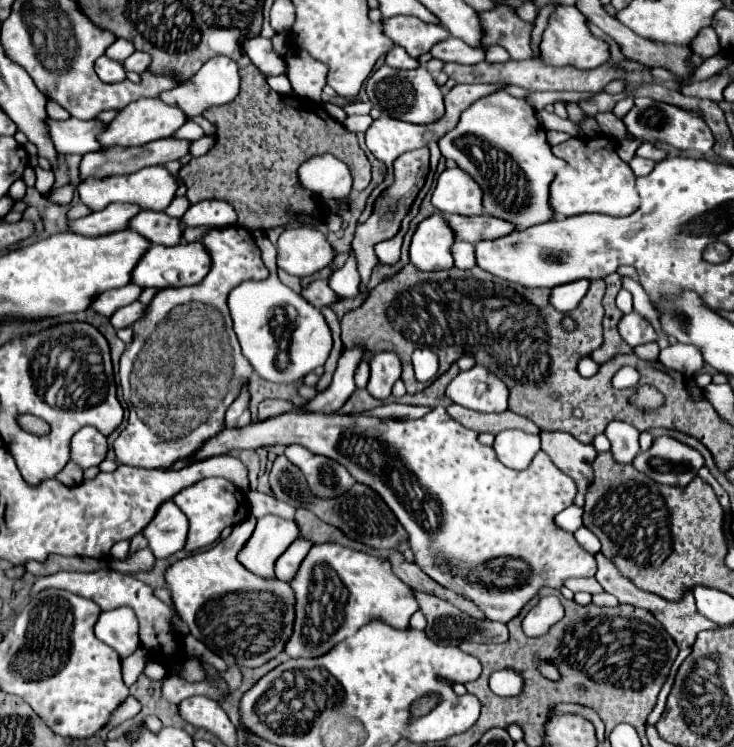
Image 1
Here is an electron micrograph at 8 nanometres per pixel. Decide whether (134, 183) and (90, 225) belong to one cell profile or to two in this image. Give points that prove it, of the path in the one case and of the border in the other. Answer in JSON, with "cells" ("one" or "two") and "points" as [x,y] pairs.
{"cells":"two","points":[[93,211],[103,210],[104,208],[107,208],[109,205],[113,205],[113,203],[131,203],[131,205],[139,205],[140,210]]}

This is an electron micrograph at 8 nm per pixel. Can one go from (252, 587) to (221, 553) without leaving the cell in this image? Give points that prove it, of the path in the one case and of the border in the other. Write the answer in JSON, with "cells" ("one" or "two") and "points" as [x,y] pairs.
{"cells":"one","points":[[236,574]]}

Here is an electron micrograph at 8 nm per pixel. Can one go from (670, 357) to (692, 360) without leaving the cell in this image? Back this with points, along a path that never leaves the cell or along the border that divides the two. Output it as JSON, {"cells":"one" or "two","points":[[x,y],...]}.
{"cells":"one","points":[[683,356]]}

